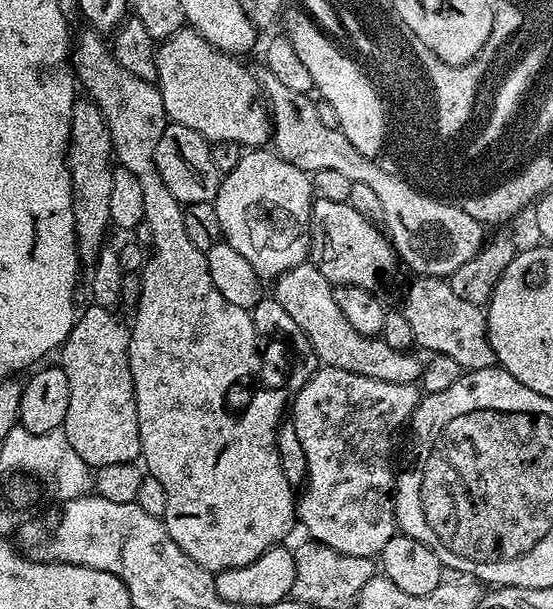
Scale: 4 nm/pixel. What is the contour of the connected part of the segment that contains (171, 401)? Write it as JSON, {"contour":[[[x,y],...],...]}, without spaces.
{"contour":[[[88,26],[82,27],[81,33],[74,35],[71,40],[71,67],[75,73],[75,80],[78,85],[86,88],[88,99],[99,106],[103,118],[107,122],[107,130],[111,134],[111,146],[116,163],[120,167],[131,170],[135,178],[139,178],[139,186],[143,190],[143,221],[144,227],[149,229],[153,243],[151,245],[151,255],[146,259],[144,268],[139,275],[141,277],[141,297],[135,305],[137,312],[133,316],[133,324],[129,328],[129,365],[131,366],[131,378],[135,386],[135,402],[137,403],[137,413],[139,414],[139,438],[141,439],[141,455],[144,467],[148,475],[159,478],[163,482],[163,490],[167,490],[167,510],[163,517],[163,523],[167,534],[199,566],[203,566],[214,574],[223,570],[238,568],[244,564],[249,564],[257,556],[262,556],[269,548],[278,547],[281,540],[289,531],[295,528],[295,488],[283,474],[283,466],[279,466],[279,450],[277,449],[277,426],[282,423],[284,414],[287,412],[287,396],[277,388],[252,388],[253,375],[257,372],[261,360],[257,357],[257,340],[259,334],[253,325],[253,314],[248,308],[234,306],[215,290],[215,282],[211,282],[211,270],[207,270],[207,258],[205,253],[199,250],[199,246],[191,243],[191,238],[187,238],[187,226],[183,226],[183,205],[167,190],[163,178],[159,175],[159,166],[155,166],[155,146],[159,143],[159,137],[163,135],[166,124],[170,123],[169,115],[165,113],[161,91],[158,90],[156,83],[152,80],[135,78],[135,74],[130,74],[119,66],[119,62],[113,59],[110,45],[106,37],[98,32],[96,28]]]}

